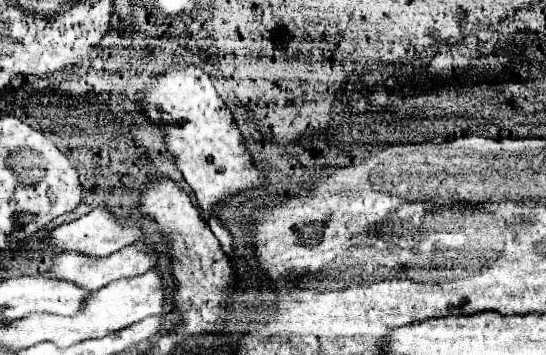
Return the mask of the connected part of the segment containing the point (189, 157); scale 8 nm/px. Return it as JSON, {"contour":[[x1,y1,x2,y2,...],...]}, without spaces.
{"contour":[[194,65,186,69,174,69,158,77,154,81,154,91,146,97,144,111,150,115,150,121,164,129,168,151,176,157,178,169,182,171,186,183,192,187,200,205,200,215,218,237,228,259,236,261,232,235,226,227,222,227,220,215,214,211,214,207,226,197,264,187,266,179,264,173,256,169,252,155,244,147,244,139,232,111,216,93,210,77]]}

